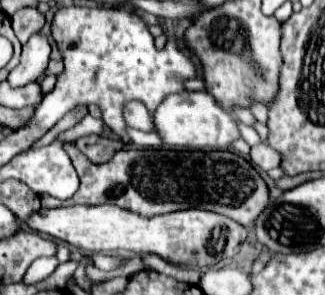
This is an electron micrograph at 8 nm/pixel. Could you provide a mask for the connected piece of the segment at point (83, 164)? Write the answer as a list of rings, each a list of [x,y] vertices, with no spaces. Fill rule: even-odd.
[[[68,144],[68,154],[70,154],[70,158],[72,158],[72,164],[74,164],[74,168],[76,168],[76,172],[78,172],[78,176],[80,176],[80,188],[78,188],[78,192],[70,198],[70,200],[66,200],[66,202],[61,202],[61,200],[53,198],[48,195],[40,196],[41,206],[42,208],[56,208],[60,206],[76,206],[76,204],[118,204],[120,208],[128,208],[128,210],[136,210],[136,212],[140,212],[140,214],[144,214],[144,216],[156,216],[156,214],[164,214],[164,212],[174,212],[174,210],[188,210],[188,208],[200,208],[200,210],[210,210],[210,212],[216,212],[216,214],[222,214],[222,216],[228,216],[228,218],[232,218],[234,222],[238,222],[238,224],[242,224],[244,228],[252,228],[254,226],[254,220],[258,218],[258,214],[264,210],[264,206],[268,204],[268,188],[266,188],[266,184],[264,184],[264,180],[258,176],[258,172],[250,166],[250,162],[246,162],[244,158],[240,158],[240,156],[236,156],[236,154],[230,154],[230,152],[198,152],[198,150],[180,150],[180,148],[168,148],[168,146],[162,146],[162,148],[148,148],[148,150],[118,150],[114,156],[112,156],[112,160],[108,160],[108,162],[104,162],[104,164],[92,164],[92,162],[88,162],[86,158],[84,158],[84,154],[80,154],[80,150],[76,150],[76,146],[74,144]]]

